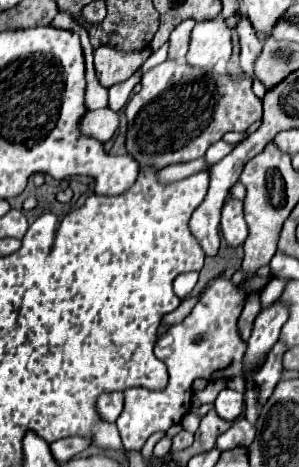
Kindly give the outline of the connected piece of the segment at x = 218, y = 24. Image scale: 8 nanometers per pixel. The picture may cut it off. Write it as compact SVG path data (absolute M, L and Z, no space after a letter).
M222 16L196 22L192 30L190 50L186 60L194 66L214 66L218 60L230 60L232 56L232 30Z

